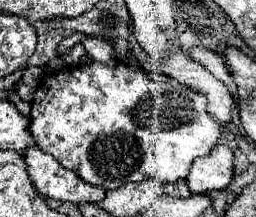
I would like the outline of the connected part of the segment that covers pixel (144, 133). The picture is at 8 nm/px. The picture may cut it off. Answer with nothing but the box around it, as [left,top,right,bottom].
[31,60,221,190]

